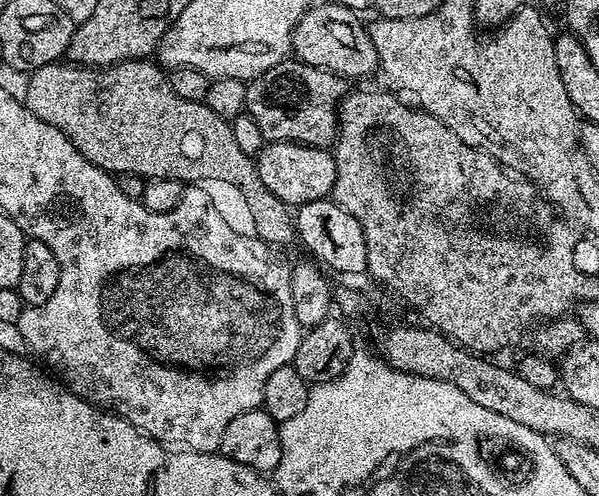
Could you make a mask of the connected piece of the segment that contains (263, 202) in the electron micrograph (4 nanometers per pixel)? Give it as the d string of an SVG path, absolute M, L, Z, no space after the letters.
M60 60L37 67L36 70L30 71L28 78L31 79L27 82L27 98L25 97L25 104L33 112L33 116L37 116L41 120L45 120L45 124L53 124L53 128L65 132L65 136L69 136L69 140L75 145L77 152L81 152L81 156L85 156L85 160L97 164L97 168L107 171L112 176L136 174L146 180L152 178L168 178L169 180L177 180L184 184L207 184L207 181L212 178L215 182L228 182L229 185L236 186L243 193L243 198L247 201L248 208L251 209L251 218L255 221L254 233L262 238L267 245L284 248L283 246L289 245L291 241L293 243L296 241L295 219L292 211L286 202L277 200L277 196L273 196L273 192L269 192L269 188L265 188L265 184L261 184L261 176L257 176L254 157L245 152L241 152L237 140L233 140L230 121L221 116L217 116L217 112L213 112L213 108L209 108L206 102L184 100L181 96L177 96L177 92L173 92L168 71L164 67L151 60L113 63L112 66L82 66L72 64L67 60Z

